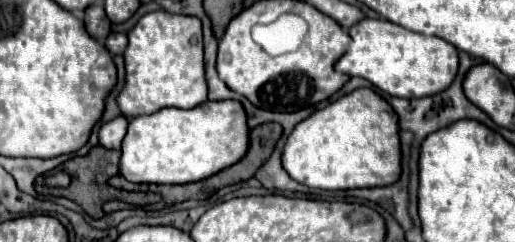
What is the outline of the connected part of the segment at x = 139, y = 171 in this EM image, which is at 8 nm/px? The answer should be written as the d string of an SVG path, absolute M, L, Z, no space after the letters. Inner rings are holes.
M205 101L187 111L169 107L129 121L121 145L119 175L131 183L193 183L237 163L247 145L247 115L239 101Z

